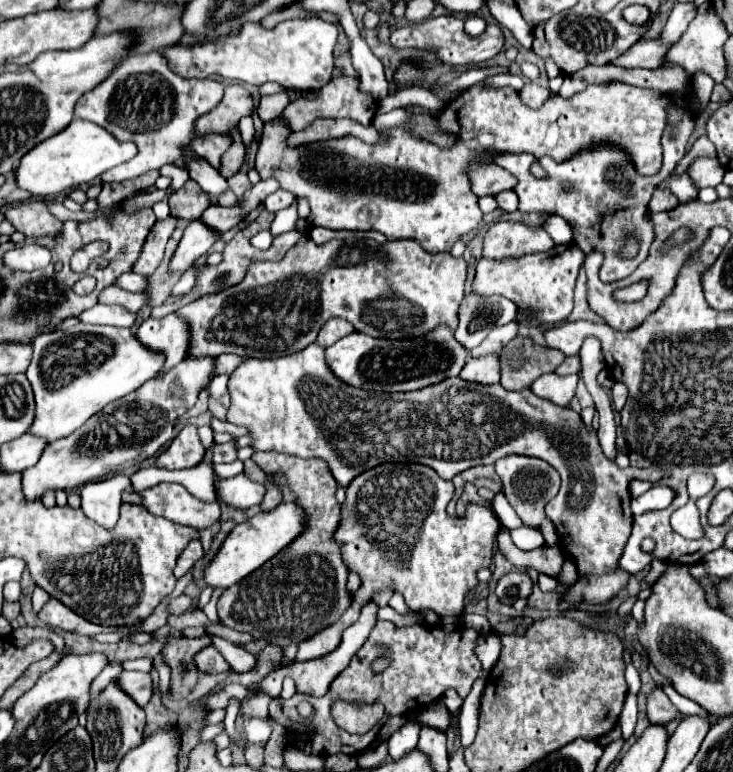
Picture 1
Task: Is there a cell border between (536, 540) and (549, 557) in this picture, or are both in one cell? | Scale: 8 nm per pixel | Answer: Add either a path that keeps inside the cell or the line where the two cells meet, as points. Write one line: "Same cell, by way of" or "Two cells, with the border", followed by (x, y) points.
Two cells, with the border (510, 531), (511, 538), (513, 539), (515, 546), (517, 546), (517, 548), (520, 548), (521, 550), (531, 551), (539, 548), (546, 548), (548, 545)

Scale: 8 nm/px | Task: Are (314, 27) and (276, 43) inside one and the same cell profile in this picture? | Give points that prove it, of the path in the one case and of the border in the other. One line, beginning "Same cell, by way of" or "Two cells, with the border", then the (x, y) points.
Same cell, by way of (295, 40)

